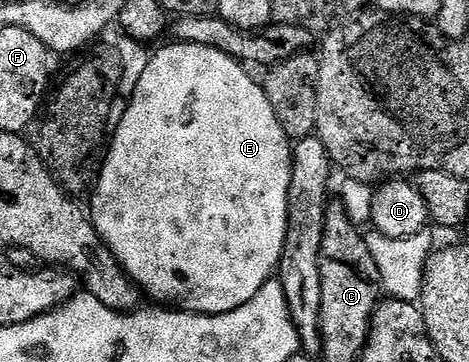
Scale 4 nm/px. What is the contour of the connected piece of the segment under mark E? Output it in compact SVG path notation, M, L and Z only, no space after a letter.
M169 42L169 47L164 47L148 64L144 67L144 72L140 75L140 80L136 83L136 88L132 91L132 100L128 103L128 108L124 111L124 116L120 119L120 124L115 124L114 130L110 135L110 142L106 147L106 154L102 159L102 166L98 171L98 178L94 183L92 195L92 207L90 206L90 218L92 224L96 226L96 232L104 238L104 243L112 252L118 262L124 266L124 271L136 282L137 287L145 296L148 295L152 299L157 299L157 304L167 305L172 309L182 311L193 311L195 315L221 315L222 313L230 313L234 309L238 309L242 305L246 305L246 301L250 301L250 297L254 297L254 293L258 293L258 289L262 289L262 285L266 280L273 278L274 272L280 266L280 258L282 257L282 249L286 241L286 225L288 224L288 190L290 189L290 173L292 172L292 143L288 138L288 134L282 129L282 125L278 125L278 117L274 117L274 109L270 105L270 101L266 97L263 86L259 82L256 83L247 75L245 64L231 59L226 53L218 53L218 49L206 49L202 45L190 45L189 43Z

